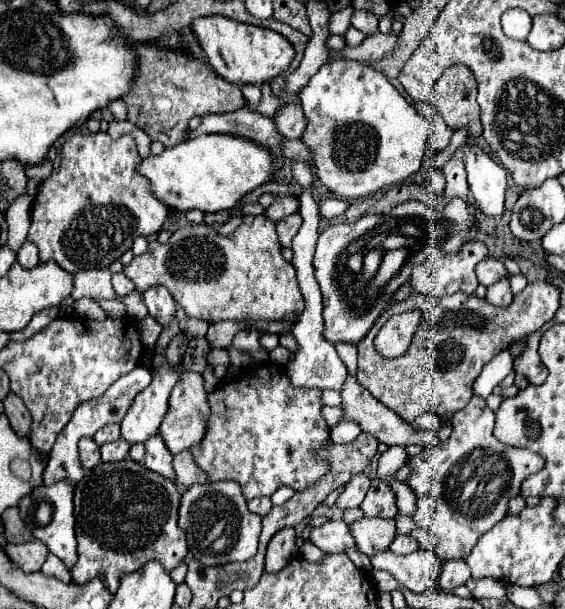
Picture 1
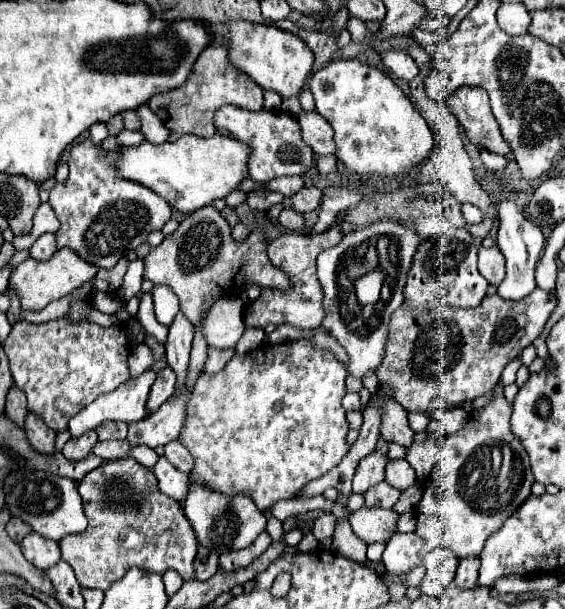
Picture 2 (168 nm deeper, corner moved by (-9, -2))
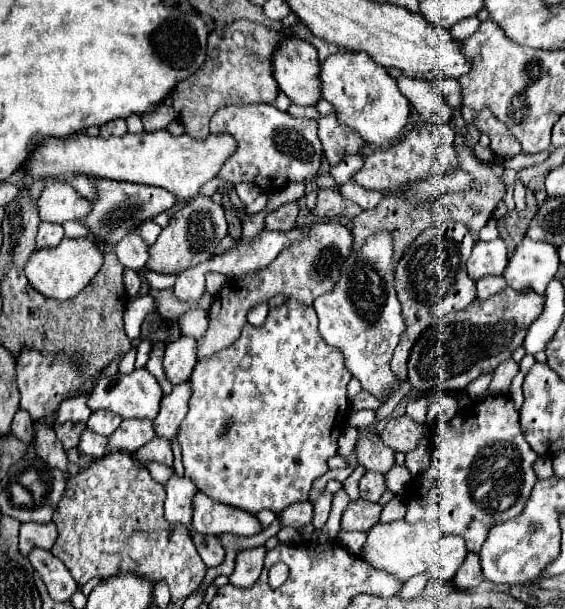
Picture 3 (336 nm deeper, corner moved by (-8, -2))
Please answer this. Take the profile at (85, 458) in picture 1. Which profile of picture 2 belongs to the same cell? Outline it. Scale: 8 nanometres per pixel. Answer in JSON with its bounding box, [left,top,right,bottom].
[62,431,98,459]

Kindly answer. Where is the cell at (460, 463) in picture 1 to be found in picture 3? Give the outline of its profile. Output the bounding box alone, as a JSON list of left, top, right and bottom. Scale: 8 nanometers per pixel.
[407,395,537,553]

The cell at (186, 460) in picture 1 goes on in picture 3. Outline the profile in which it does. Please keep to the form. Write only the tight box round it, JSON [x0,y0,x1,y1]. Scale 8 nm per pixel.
[133,437,173,467]

